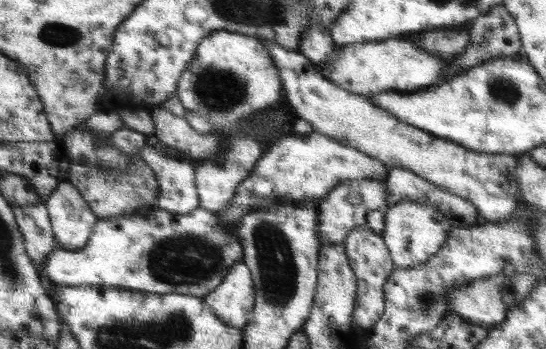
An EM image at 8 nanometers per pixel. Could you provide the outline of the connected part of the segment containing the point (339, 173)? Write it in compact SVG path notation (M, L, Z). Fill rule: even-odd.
M315 131L310 134L287 136L280 139L279 143L271 145L267 153L259 159L251 175L238 186L237 197L230 205L225 209L214 211L213 214L221 224L238 225L242 217L254 209L274 205L285 198L298 201L322 198L343 181L377 178L385 182L387 177L389 168L382 160L350 147L349 144L343 144L341 140Z

